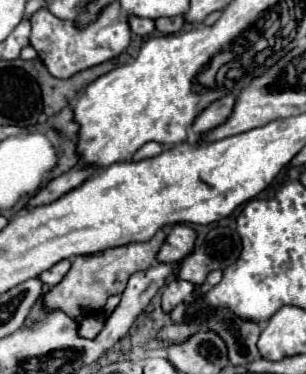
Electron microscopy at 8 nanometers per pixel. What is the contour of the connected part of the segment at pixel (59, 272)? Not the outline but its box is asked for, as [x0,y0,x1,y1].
[40,260,72,286]

